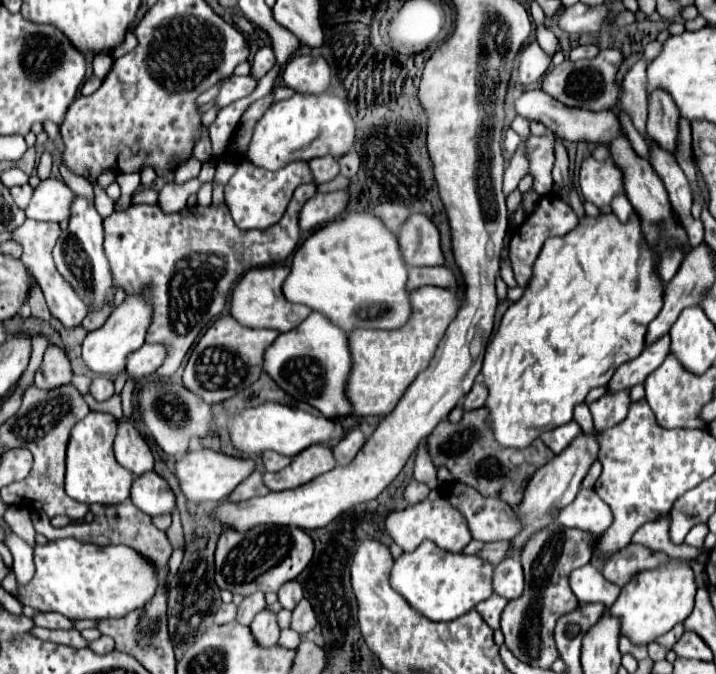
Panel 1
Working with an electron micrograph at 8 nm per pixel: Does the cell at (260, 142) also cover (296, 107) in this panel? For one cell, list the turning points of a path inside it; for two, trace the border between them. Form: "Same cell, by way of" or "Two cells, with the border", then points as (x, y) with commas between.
Same cell, by way of (283, 121)

